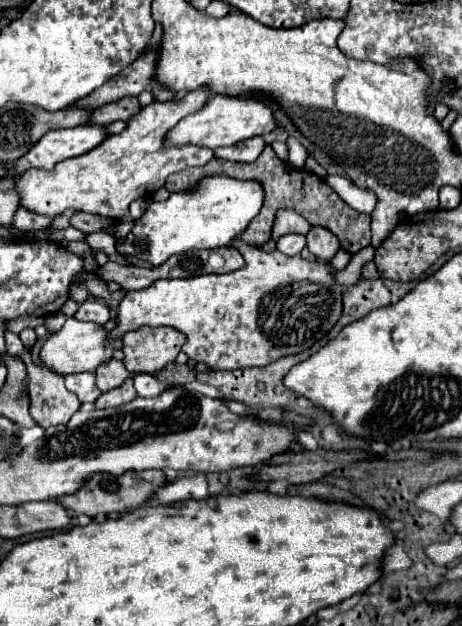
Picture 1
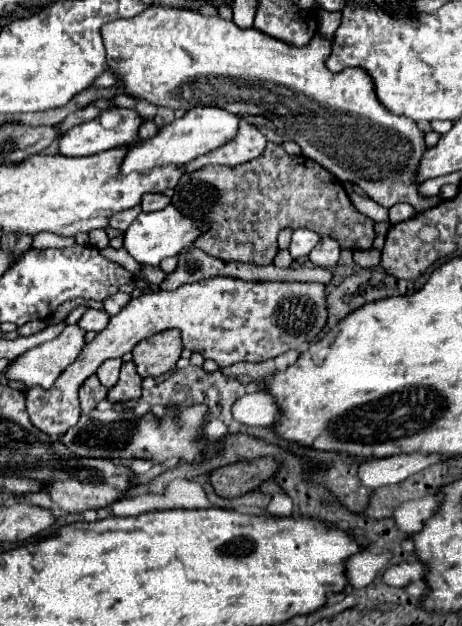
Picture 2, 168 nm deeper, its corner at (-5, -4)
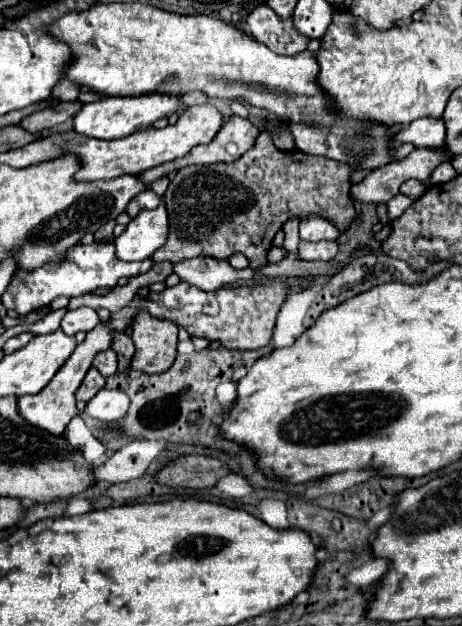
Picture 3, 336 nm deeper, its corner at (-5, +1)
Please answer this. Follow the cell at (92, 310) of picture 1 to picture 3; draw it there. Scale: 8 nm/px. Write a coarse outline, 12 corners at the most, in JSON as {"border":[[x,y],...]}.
{"border":[[90,307],[70,309],[60,329],[66,335],[88,333],[100,323]]}

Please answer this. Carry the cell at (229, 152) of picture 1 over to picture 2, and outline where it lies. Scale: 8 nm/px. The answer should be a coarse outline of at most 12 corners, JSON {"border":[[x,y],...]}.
{"border":[[240,122],[232,144],[186,164],[186,172],[208,164],[238,166],[266,148],[256,126]]}

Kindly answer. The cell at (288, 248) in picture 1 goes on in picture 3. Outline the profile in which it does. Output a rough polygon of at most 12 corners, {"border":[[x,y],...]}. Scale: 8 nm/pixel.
{"border":[[320,217],[300,221],[302,241],[336,241],[340,231]]}

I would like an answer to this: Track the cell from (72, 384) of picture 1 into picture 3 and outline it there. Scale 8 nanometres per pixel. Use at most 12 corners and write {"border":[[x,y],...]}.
{"border":[[90,367],[80,389],[78,401],[90,401],[106,379],[96,367]]}

